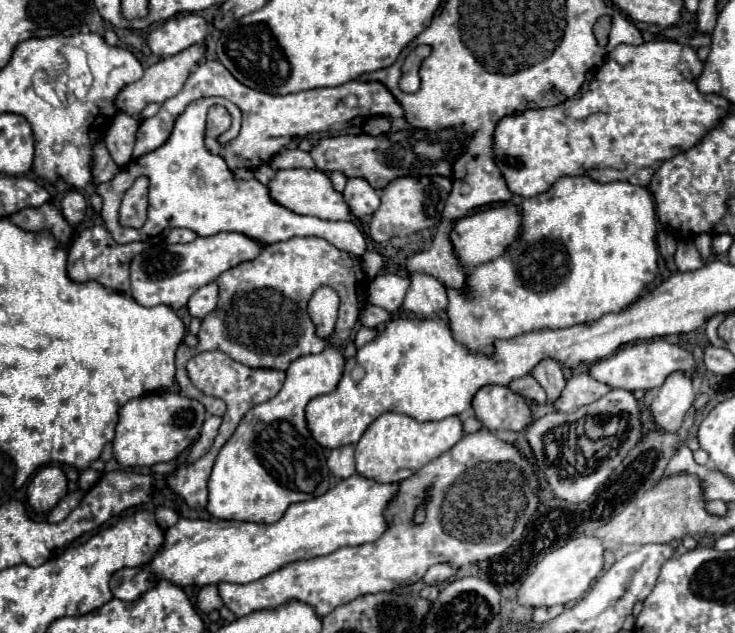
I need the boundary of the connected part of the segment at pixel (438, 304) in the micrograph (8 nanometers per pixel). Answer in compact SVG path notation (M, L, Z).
M415 273L411 275L411 287L405 295L401 311L413 313L417 317L429 317L447 307L447 293L441 281L431 275Z

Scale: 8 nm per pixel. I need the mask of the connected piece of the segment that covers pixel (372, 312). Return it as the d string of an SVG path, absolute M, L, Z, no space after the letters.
M365 305L365 307L361 309L361 315L359 315L361 323L363 323L363 325L369 325L369 327L381 327L381 325L385 325L391 317L393 317L393 315L391 315L389 311L385 311L383 307L375 307L375 305Z

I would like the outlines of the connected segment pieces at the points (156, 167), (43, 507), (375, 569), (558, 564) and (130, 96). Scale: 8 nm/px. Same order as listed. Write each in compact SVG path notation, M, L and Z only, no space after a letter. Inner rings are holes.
M209 97L193 101L175 121L175 127L171 131L171 137L161 145L159 149L145 153L133 161L129 161L111 181L97 187L97 193L103 197L103 209L101 219L105 221L105 227L119 243L133 243L133 241L147 241L153 235L165 235L173 227L187 227L195 231L197 235L215 235L219 231L237 231L243 233L263 245L271 245L277 241L285 241L295 235L313 235L323 237L331 245L335 245L341 251L347 251L351 255L361 257L367 251L365 235L361 229L351 221L323 221L311 215L299 215L291 213L289 209L283 209L277 201L271 201L271 195L267 193L267 185L259 183L257 179L237 179L233 171L227 167L225 159L221 155L211 153L203 139L205 139L205 117L207 109L211 105L223 105L231 117L231 127L219 135L219 143L229 143L239 135L241 129L241 111L237 105L223 97ZM137 177L149 179L149 215L141 229L121 227L119 225L119 205L121 199L135 183Z
M57 465L39 469L27 485L27 503L39 515L49 513L63 495L67 495L67 477Z
M479 429L475 433L463 435L463 439L455 447L451 447L441 457L429 461L415 475L399 483L399 497L395 497L395 501L391 501L391 509L387 509L387 517L391 517L391 529L387 529L387 533L383 533L379 541L357 547L341 547L325 557L295 561L247 585L221 583L219 595L237 617L245 617L261 609L277 609L279 605L285 605L291 599L311 605L319 617L325 617L335 607L345 605L359 595L383 593L393 591L397 587L413 585L415 581L423 579L425 571L431 565L449 563L455 569L459 569L503 555L507 547L511 547L523 535L527 517L531 517L535 509L539 509L539 493L541 485L533 471L533 465L519 453L519 449L511 443L501 441L487 429ZM423 497L429 499L425 519L423 525L415 525L411 517L415 517L415 509L419 509L419 501L423 501Z
M579 535L567 541L559 549L547 551L539 563L535 565L533 573L529 573L521 587L517 589L517 603L525 607L551 607L551 605L565 605L569 601L579 599L595 581L603 567L603 545L595 537Z
M193 45L193 47L189 47L189 49L185 49L185 51L177 53L177 55L173 55L173 57L165 57L165 59L157 61L155 65L147 67L145 75L139 81L135 81L135 83L131 83L131 85L127 85L127 87L121 89L121 93L117 97L117 111L119 113L127 113L131 117L137 117L145 109L147 103L151 103L151 101L163 103L165 99L177 95L181 91L183 83L187 81L191 67L203 57L203 51L205 51L203 47Z

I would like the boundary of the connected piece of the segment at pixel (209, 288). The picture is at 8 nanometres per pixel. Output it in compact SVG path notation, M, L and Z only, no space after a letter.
M207 283L207 285L203 285L201 289L197 289L197 291L191 295L191 299L189 299L189 303L187 303L189 313L191 313L193 317L203 319L205 315L209 315L209 313L215 309L215 305L217 305L217 295L219 295L217 283Z

